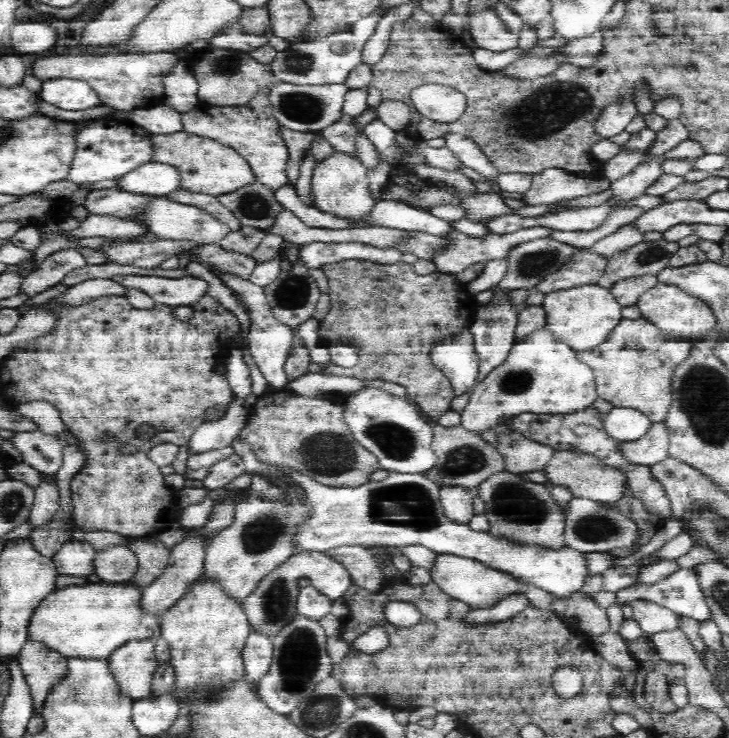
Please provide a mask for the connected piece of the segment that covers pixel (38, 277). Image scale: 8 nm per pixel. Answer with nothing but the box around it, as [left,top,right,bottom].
[20,248,87,298]

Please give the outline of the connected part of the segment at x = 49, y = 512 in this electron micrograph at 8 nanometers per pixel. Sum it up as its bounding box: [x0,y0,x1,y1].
[30,466,60,526]

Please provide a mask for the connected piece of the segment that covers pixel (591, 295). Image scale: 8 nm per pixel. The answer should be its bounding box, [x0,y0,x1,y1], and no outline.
[541,283,623,351]

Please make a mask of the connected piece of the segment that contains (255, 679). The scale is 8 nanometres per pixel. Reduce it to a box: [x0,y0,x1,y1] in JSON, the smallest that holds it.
[241,631,273,684]

